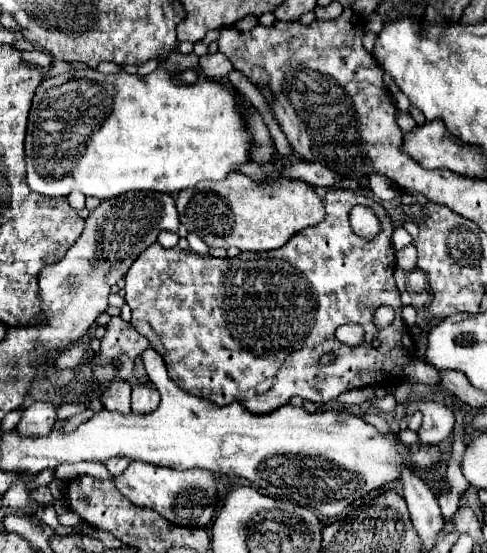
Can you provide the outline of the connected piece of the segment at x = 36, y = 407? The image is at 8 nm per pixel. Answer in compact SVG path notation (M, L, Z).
M32 402L18 422L18 432L24 436L46 436L56 424L56 406L48 402Z

